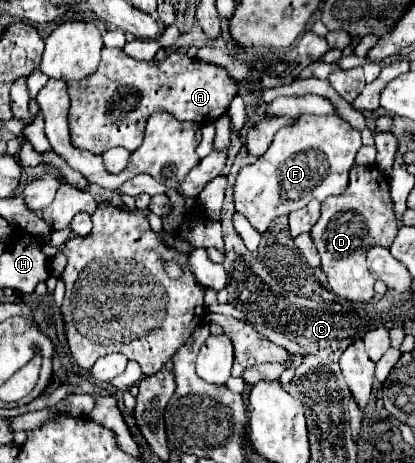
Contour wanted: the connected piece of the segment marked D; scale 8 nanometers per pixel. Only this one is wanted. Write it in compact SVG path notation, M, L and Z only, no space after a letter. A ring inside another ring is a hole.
M376 165L350 167L346 191L322 201L322 217L310 233L322 257L322 271L326 273L332 291L342 299L368 303L374 297L376 279L366 271L366 247L370 247L370 243L390 247L396 233L398 227L392 215L388 177Z

